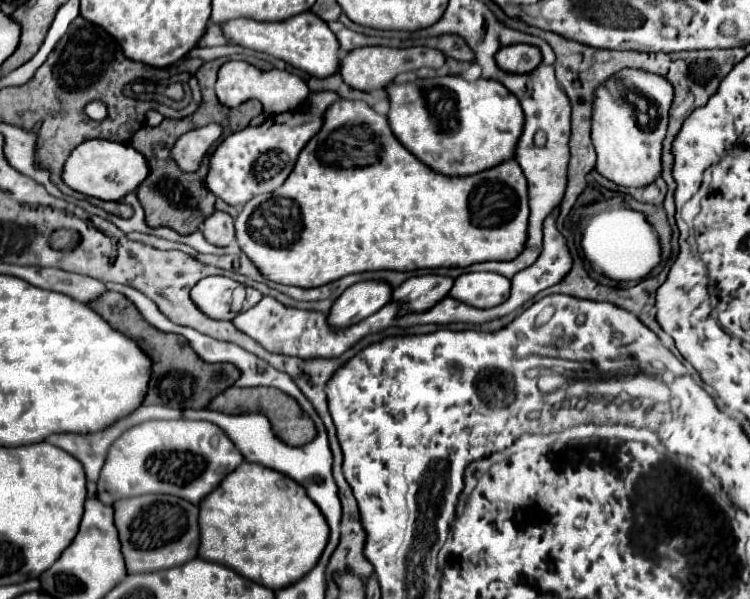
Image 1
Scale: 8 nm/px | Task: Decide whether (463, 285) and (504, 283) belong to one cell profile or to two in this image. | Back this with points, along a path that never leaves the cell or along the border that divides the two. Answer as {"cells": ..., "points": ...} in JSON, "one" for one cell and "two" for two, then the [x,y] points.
{"cells":"one","points":[[468,292],[487,289]]}

